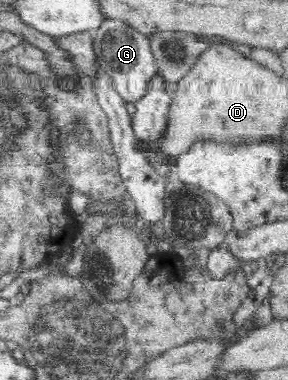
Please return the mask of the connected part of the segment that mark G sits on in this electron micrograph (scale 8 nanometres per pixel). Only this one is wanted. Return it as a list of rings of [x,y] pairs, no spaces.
[[[107,17],[103,19],[103,24],[95,30],[93,37],[93,52],[103,74],[115,79],[117,92],[127,104],[135,105],[141,96],[145,96],[148,80],[152,74],[155,75],[157,70],[149,36],[135,30],[121,19]]]

